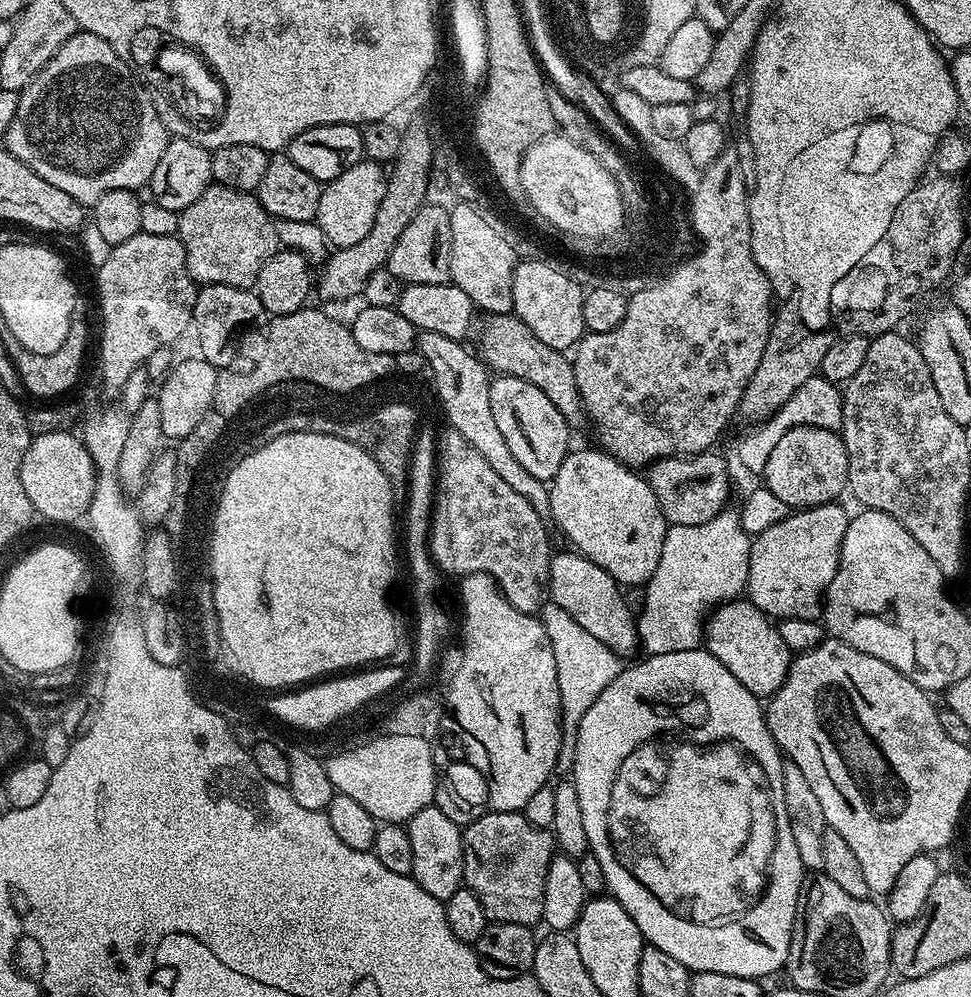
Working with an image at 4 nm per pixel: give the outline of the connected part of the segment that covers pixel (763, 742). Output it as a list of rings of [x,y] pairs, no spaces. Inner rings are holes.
[[[703,647],[678,650],[678,654],[645,655],[643,659],[629,668],[628,665],[621,667],[618,678],[614,678],[614,682],[610,682],[610,686],[606,686],[606,690],[598,694],[594,706],[586,710],[578,726],[578,742],[572,759],[570,783],[577,790],[578,803],[582,808],[588,851],[594,854],[594,858],[598,858],[599,864],[604,862],[602,874],[606,882],[612,880],[614,884],[626,888],[613,890],[610,895],[619,902],[622,910],[626,910],[626,914],[630,914],[630,918],[634,918],[634,926],[638,926],[638,930],[651,947],[663,950],[665,954],[670,954],[670,958],[682,962],[682,966],[686,966],[689,973],[714,970],[714,974],[734,974],[763,981],[764,976],[774,975],[788,963],[790,938],[796,921],[796,904],[800,901],[800,893],[806,883],[806,869],[802,858],[798,858],[798,846],[792,844],[786,802],[782,798],[782,766],[785,759],[768,729],[765,705],[761,697],[750,694],[746,686],[736,683],[736,679],[729,676]],[[638,880],[640,888],[626,886]],[[780,880],[788,880],[788,888],[780,888]],[[770,884],[772,888],[780,888],[780,904],[760,904],[770,892]],[[754,908],[756,912],[760,912],[762,908],[764,912],[780,912],[780,920],[756,920],[756,936],[748,936],[748,928],[738,928],[736,960],[732,960],[732,926],[740,926],[740,920],[746,918]]]

